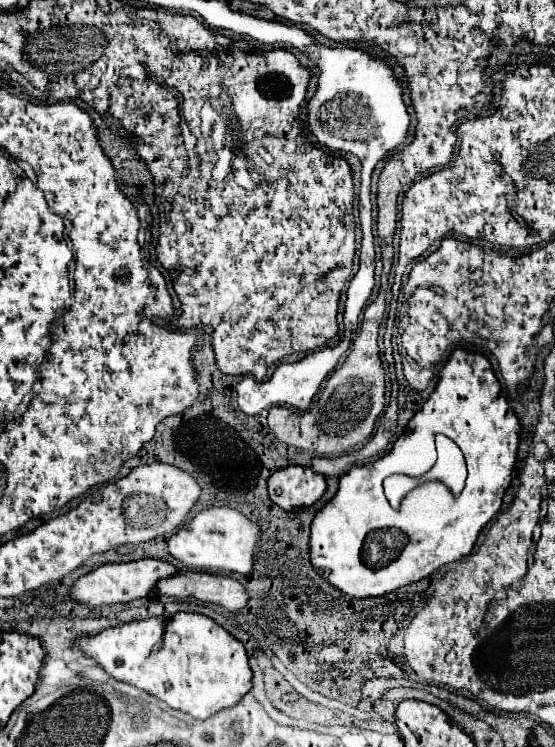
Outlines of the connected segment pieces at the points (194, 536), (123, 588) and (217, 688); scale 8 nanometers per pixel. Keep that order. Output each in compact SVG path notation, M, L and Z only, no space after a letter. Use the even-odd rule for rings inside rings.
M207 508L195 514L177 534L167 540L167 552L185 564L187 568L197 568L205 572L225 572L225 574L247 574L253 566L253 550L259 540L259 528L253 526L243 514L233 508Z
M141 558L133 562L119 562L119 564L103 564L89 574L81 576L73 586L69 596L85 606L103 606L103 604L117 604L117 602L131 602L135 598L147 596L155 584L171 574L175 574L177 568L173 568L167 562L153 560L153 558Z
M177 612L171 618L145 618L129 620L113 628L105 628L99 634L81 634L73 640L73 648L95 660L109 676L119 682L131 684L147 694L163 700L175 710L187 712L193 718L209 718L221 708L237 704L251 690L251 668L247 664L247 654L243 644L231 636L225 628L201 614Z

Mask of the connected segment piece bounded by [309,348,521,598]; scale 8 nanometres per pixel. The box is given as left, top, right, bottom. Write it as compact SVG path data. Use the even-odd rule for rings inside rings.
M461 348L453 350L445 368L441 370L441 378L435 392L411 418L407 430L395 440L391 452L379 458L375 464L355 466L345 476L341 476L337 494L315 514L309 536L309 560L319 572L319 576L347 596L373 598L413 584L429 576L439 566L455 562L461 556L469 554L479 536L479 530L497 514L503 502L503 494L511 484L511 472L519 446L519 432L519 420L509 408L489 360L483 354L467 352ZM439 432L453 438L453 442L461 448L467 460L469 480L465 484L465 490L459 498L453 498L449 489L441 482L426 482L403 500L399 510L393 510L383 494L383 480L391 474L405 474L417 478L429 472L437 460L435 436Z

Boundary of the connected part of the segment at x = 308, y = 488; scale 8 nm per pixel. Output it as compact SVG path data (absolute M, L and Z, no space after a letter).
M285 466L275 470L269 480L269 498L283 510L313 506L325 492L325 476L315 474L311 468Z

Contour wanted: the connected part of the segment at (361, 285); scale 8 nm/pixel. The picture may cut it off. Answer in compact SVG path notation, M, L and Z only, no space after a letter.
M319 48L319 78L317 78L317 90L313 98L307 104L307 126L313 138L329 148L329 150L343 150L349 154L355 154L361 164L361 192L359 192L359 212L361 212L361 230L363 230L363 244L361 244L361 256L359 256L359 272L349 284L347 290L347 302L343 313L345 334L343 338L321 352L313 352L307 362L311 368L335 368L339 358L347 352L351 342L351 331L356 331L359 324L359 314L363 312L373 284L375 284L375 248L373 248L373 234L371 234L371 200L369 200L369 180L375 164L383 160L393 148L401 146L407 136L409 128L409 114L401 98L401 88L397 78L393 76L393 70L379 58L369 56L363 50L357 48Z

